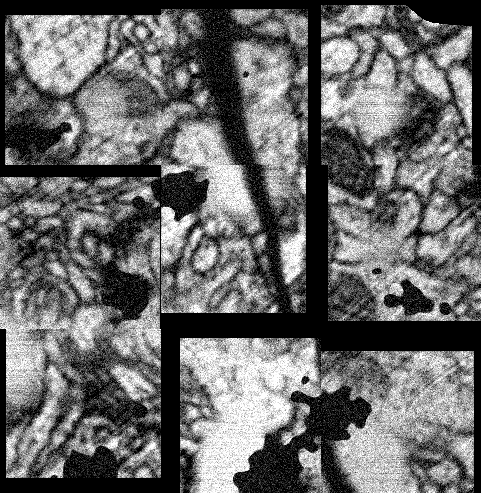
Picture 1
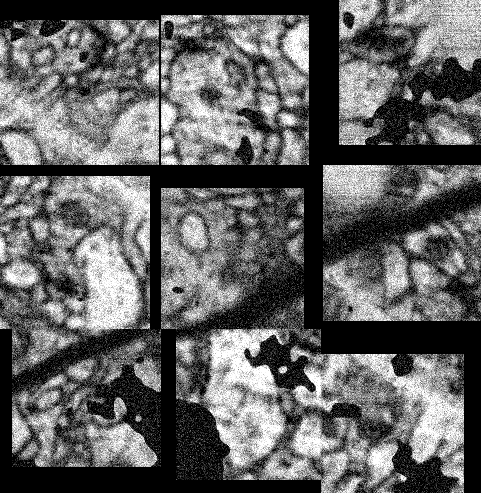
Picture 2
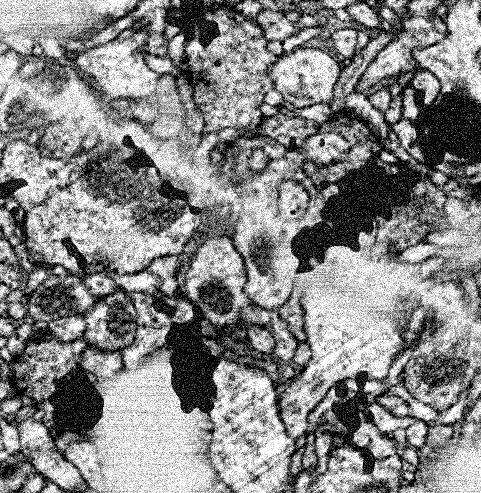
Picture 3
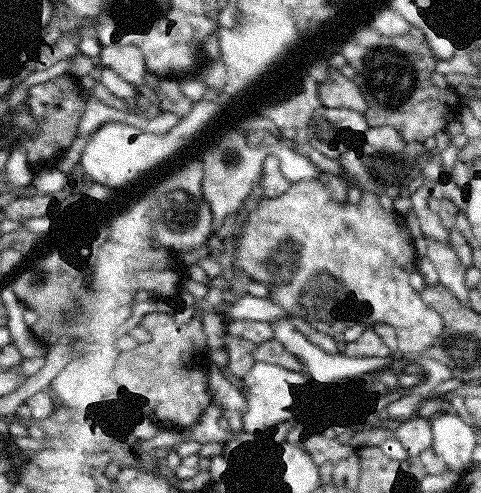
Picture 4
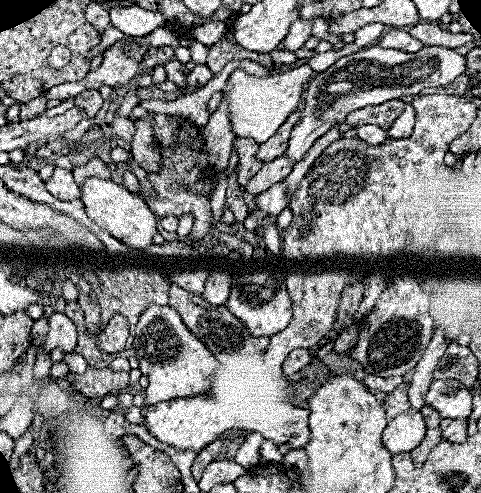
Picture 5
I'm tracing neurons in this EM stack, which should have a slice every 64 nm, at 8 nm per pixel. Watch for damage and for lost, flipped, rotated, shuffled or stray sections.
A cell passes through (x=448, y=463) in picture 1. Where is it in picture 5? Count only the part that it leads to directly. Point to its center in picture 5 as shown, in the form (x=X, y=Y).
(x=401, y=40)

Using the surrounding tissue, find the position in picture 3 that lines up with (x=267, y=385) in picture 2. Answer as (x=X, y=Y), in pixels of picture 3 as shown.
(x=222, y=429)

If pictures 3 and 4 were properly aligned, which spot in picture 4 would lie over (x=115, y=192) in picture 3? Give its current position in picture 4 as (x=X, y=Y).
(x=332, y=284)

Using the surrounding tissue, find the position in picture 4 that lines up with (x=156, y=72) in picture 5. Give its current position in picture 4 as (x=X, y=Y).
(x=175, y=467)

